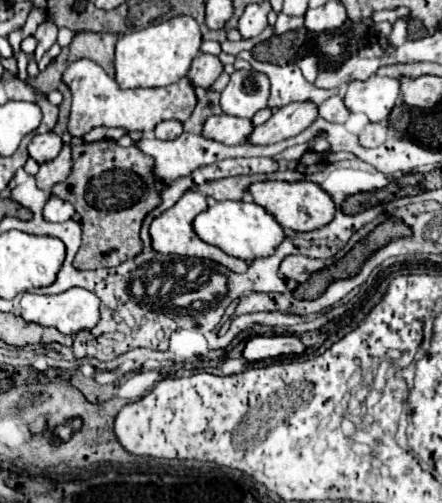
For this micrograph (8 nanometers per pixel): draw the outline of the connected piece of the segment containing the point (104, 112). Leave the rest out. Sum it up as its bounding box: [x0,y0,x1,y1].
[62,59,196,137]

